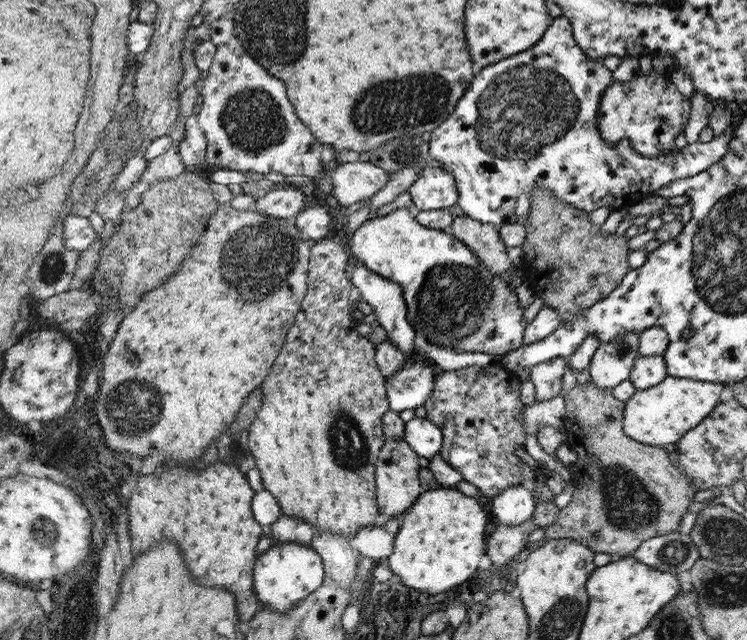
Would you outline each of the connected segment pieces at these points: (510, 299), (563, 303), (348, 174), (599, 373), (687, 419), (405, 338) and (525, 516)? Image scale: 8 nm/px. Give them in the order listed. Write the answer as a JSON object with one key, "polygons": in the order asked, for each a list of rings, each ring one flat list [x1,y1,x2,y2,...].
{"polygons":[[[501,276,493,279,491,303,481,316,481,326,473,334,457,340,452,349,459,352,485,352,486,354,506,355,524,344,525,328,529,321,524,317,524,309,518,304,517,293,511,288,511,283]],[[534,189,531,196,531,207,528,219,523,227,526,229,526,240,521,246,523,260,519,268,526,272,527,283,536,294,541,295,543,306,556,310,561,325,574,320,587,312,598,301,604,301,623,281,630,265,628,265,629,238,626,235,605,235,600,227,591,222,589,213,574,208,571,204,559,201,550,189]],[[354,162,338,165,327,183,331,199,338,206,364,203,390,180,390,173,374,163]],[[639,333,601,343,587,366,590,381,600,388,614,388,628,379,638,354]],[[668,376,656,386,637,390,625,402,623,416,626,436,650,446,663,447,677,443,721,402,720,394,724,387,725,384,720,382]],[[356,263,356,265,352,267,350,280,353,280,354,286,358,288,362,300,372,306,373,313,377,316,378,322,387,332,387,338,405,354,406,360,412,355,420,355,418,352,415,352,415,329,405,317,407,308,406,302,404,302,404,288,368,270,368,268,361,263]],[[522,485,505,488,492,500,492,515,498,524,520,526,533,517,536,501,533,493]]]}

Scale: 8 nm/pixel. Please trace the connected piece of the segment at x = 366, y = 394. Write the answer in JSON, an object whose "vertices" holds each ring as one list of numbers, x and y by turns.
{"vertices":[[322,238,314,242,313,260,311,260,308,272,309,292,304,302,301,303,301,310,296,316,297,320,290,329,290,334,285,339,285,344,273,364,273,368,260,386,264,398,262,406,251,424,248,446,256,459,256,466,260,471,264,488,274,496,274,499,278,500,282,515,301,518,316,530,332,531,334,534,353,537,364,527,374,527,374,522,378,518,376,463,380,459,381,448,385,446,382,419,388,412,388,402,386,402,387,388,384,388,384,374,377,362,374,362,374,344,370,342,370,339,362,338,360,333,356,332,356,327,352,322,352,312,350,312,350,304,348,304,348,294,350,294,352,286,350,286,350,280,346,278,346,262,348,262,348,254,333,239]]}

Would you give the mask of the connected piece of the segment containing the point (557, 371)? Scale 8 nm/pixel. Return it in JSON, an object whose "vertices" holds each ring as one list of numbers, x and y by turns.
{"vertices":[[558,357,530,367,530,380,535,386,537,402,563,395,562,376,566,372,565,357]]}

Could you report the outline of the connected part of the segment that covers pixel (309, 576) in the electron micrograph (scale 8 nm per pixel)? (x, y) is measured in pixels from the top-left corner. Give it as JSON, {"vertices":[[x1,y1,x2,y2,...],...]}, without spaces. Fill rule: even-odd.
{"vertices":[[289,542,272,545,258,556,253,568,253,588,258,588,257,599,270,610,289,610,318,590,324,583,324,564,310,546]]}

